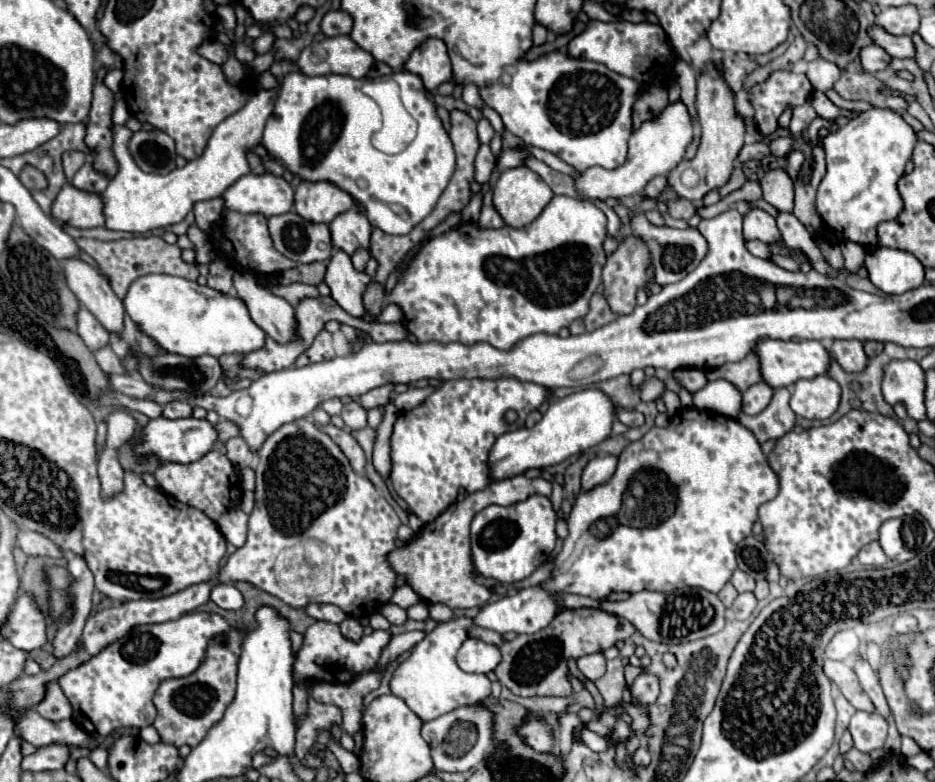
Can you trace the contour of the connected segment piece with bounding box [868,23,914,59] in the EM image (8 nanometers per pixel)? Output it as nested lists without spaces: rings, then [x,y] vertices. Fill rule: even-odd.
[[[870,25],[868,27],[868,35],[872,39],[874,45],[880,45],[890,57],[914,57],[914,43],[910,37],[892,37],[892,33],[888,33],[886,29],[880,29],[880,25]]]

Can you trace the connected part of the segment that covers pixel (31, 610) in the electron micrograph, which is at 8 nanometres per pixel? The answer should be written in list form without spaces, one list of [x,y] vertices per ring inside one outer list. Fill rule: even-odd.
[[[32,593],[16,599],[2,635],[18,649],[32,651],[46,645],[46,615],[38,609]]]

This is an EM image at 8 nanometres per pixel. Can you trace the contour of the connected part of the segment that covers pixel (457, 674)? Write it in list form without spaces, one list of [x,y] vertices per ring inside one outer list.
[[[458,617],[446,623],[436,625],[434,631],[430,631],[410,653],[408,659],[404,659],[390,681],[390,689],[394,695],[406,701],[406,705],[422,719],[432,721],[452,709],[458,709],[462,705],[472,705],[490,695],[490,679],[486,675],[466,673],[456,665],[456,653],[460,645],[468,637],[468,627],[472,625],[472,619]]]

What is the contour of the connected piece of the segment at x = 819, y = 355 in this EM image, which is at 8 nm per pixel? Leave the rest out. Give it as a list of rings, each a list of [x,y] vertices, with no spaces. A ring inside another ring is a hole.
[[[762,339],[756,347],[756,353],[760,355],[762,363],[762,377],[764,381],[778,389],[778,387],[790,387],[798,379],[814,379],[818,375],[824,375],[830,365],[832,353],[824,347],[822,341],[776,341],[776,339]]]

